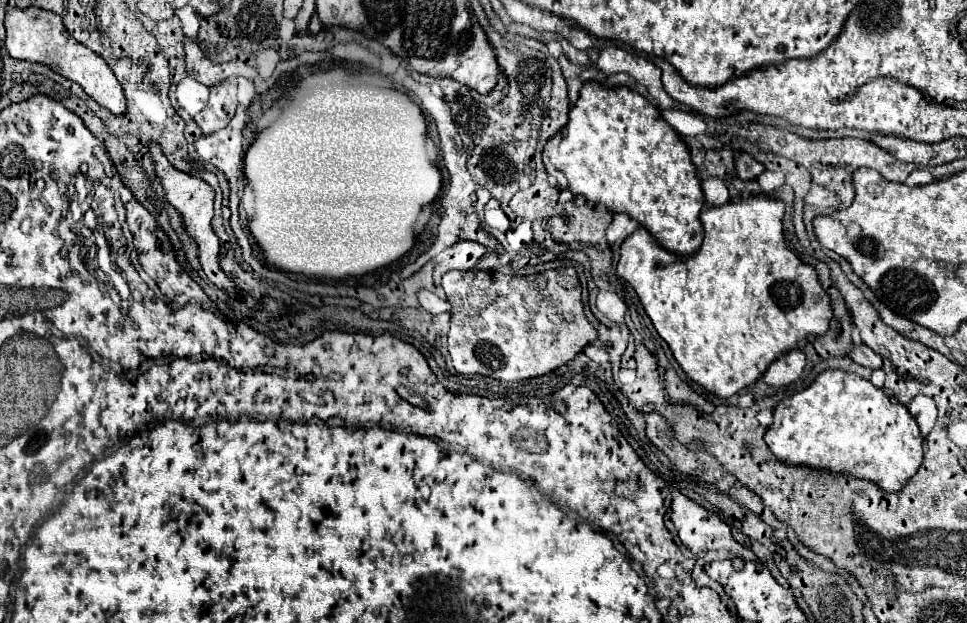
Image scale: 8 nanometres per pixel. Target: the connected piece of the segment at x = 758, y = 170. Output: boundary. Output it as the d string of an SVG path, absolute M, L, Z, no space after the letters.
M742 154L742 156L736 160L736 176L738 176L740 180L744 180L744 182L758 178L762 172L764 172L764 166L762 166L760 162L756 162L754 158L750 158L748 154Z

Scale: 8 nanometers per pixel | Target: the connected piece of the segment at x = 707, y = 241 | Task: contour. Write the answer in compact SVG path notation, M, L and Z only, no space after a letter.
M752 196L738 204L704 208L704 242L690 258L666 252L644 228L638 228L620 248L618 276L636 290L644 312L652 320L658 336L670 346L686 376L720 400L752 386L774 360L796 350L802 340L822 336L834 316L832 300L822 288L818 272L786 248L782 216L782 202Z

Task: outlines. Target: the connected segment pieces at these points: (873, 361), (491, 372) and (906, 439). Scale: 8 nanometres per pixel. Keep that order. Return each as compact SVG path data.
M854 344L852 352L850 352L850 358L856 364L866 366L866 368L872 368L872 370L882 368L882 358L876 352L872 352L868 346L864 346L864 344Z
M574 268L546 270L540 276L504 276L480 270L450 270L442 276L442 288L450 302L450 332L448 352L456 372L482 374L504 382L520 382L554 372L556 368L574 360L592 340L596 330L584 316L580 300L580 280Z
M824 370L806 390L784 398L774 410L774 424L764 440L778 462L870 480L888 494L908 484L924 454L924 438L908 408L844 370Z

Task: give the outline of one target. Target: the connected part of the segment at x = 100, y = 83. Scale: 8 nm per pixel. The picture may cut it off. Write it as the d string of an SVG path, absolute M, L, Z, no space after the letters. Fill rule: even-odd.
M34 6L24 10L10 8L6 12L4 26L6 26L6 48L12 58L46 64L54 72L78 82L92 100L96 100L100 106L108 108L110 112L122 114L126 110L126 98L122 94L122 86L118 84L114 72L98 54L94 54L92 50L76 42L70 36L70 32L66 32L62 18L58 14L42 10L42 8L34 8Z

